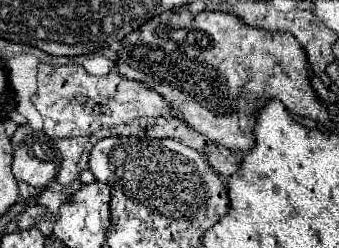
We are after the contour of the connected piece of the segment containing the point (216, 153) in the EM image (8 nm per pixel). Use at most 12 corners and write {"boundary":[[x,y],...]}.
{"boundary":[[216,144],[204,156],[218,174],[228,178],[238,170],[242,154]]}

